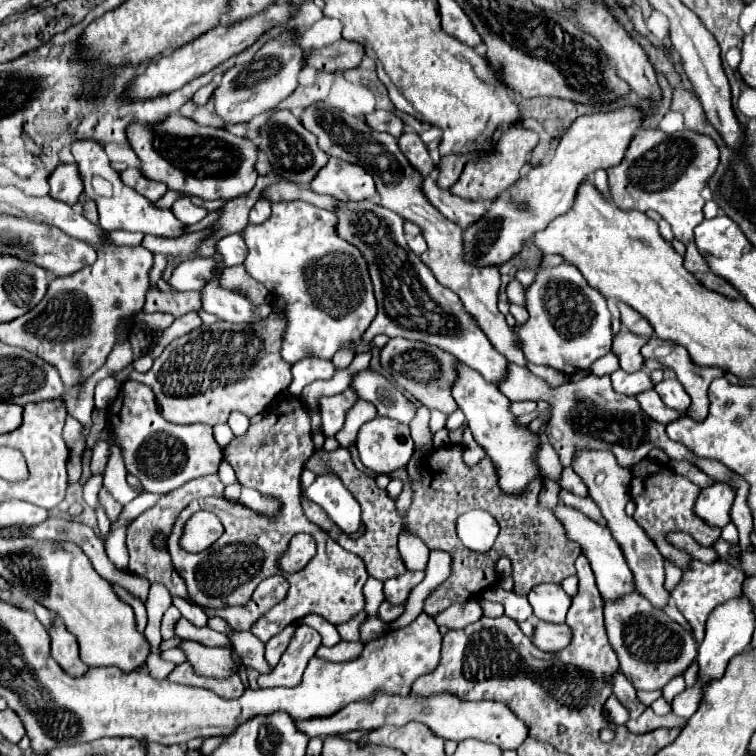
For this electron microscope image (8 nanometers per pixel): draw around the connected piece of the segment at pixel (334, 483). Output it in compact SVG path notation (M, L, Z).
M334 472L318 474L314 484L306 488L306 496L308 500L316 502L330 516L330 520L342 528L342 532L352 534L358 530L360 504Z

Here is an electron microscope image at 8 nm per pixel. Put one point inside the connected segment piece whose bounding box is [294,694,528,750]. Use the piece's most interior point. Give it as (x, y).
(450, 718)

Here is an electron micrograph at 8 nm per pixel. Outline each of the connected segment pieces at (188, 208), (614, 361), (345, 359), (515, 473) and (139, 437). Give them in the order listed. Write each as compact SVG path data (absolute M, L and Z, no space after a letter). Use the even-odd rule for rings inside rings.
M188 196L176 200L176 202L172 204L172 212L174 212L176 218L182 220L184 224L196 224L196 222L200 222L200 220L208 214L206 208L202 208L202 206L194 206L192 200L190 200Z
M608 352L608 356L596 360L596 364L590 370L592 374L612 374L614 370L618 370L618 358L612 352Z
M340 348L340 352L332 358L332 362L338 368L344 368L344 366L348 366L354 360L354 356L356 356L356 352L352 352L352 348Z
M460 364L458 366L458 380L452 386L452 396L458 402L460 410L466 416L466 424L474 434L474 440L486 450L486 456L492 460L498 484L506 494L522 494L526 492L528 484L542 476L536 464L536 452L542 442L540 432L532 432L528 426L518 424L516 416L510 412L510 400L490 382L486 382L478 372Z
M126 380L116 400L108 406L108 420L112 440L122 448L126 470L134 474L148 492L166 494L188 480L218 472L224 454L214 440L212 428L208 424L178 426L166 422L158 412L154 392L146 384Z

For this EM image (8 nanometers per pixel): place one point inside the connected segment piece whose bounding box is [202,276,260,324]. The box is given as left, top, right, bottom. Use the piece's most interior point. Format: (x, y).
(228, 306)

